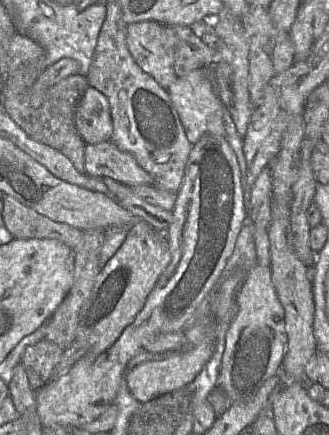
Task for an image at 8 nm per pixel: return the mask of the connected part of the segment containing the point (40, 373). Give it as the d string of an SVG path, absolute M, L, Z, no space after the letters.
M45 338L28 346L22 354L21 363L34 391L43 387L50 379L64 350Z

